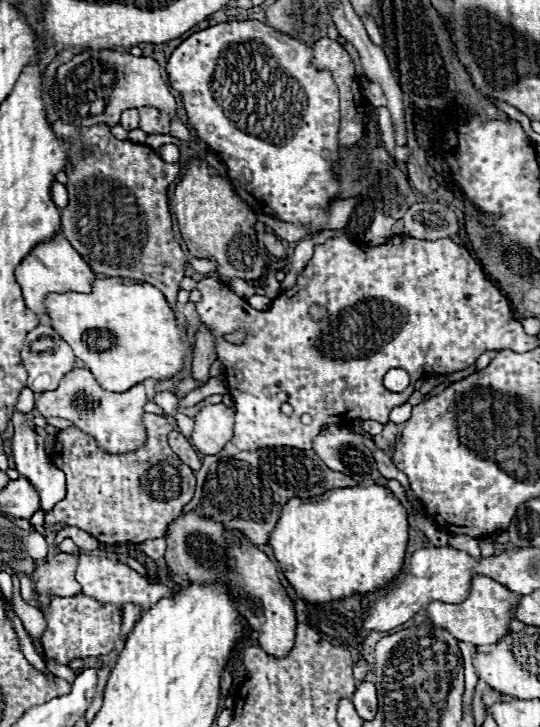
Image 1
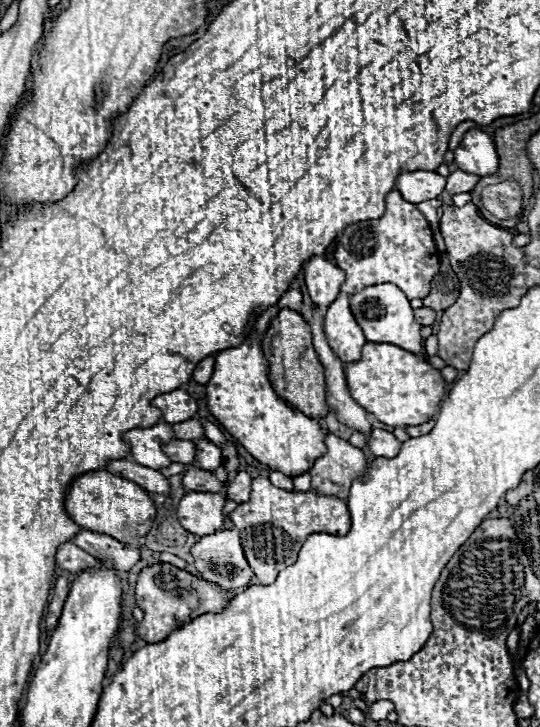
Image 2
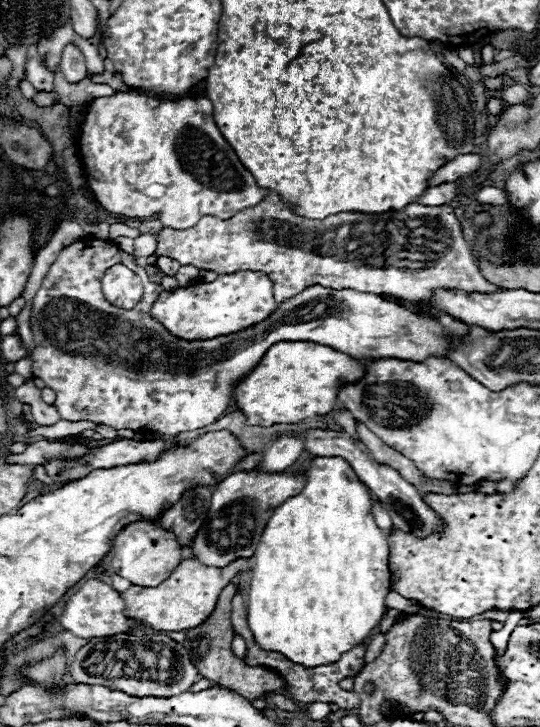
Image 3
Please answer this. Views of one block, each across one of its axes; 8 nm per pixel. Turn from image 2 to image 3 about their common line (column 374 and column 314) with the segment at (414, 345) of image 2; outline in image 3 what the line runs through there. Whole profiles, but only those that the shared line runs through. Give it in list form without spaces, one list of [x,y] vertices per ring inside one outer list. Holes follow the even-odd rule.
[[[84,240],[66,246],[56,262],[50,266],[42,280],[40,290],[32,302],[30,328],[34,334],[32,370],[36,378],[42,378],[48,388],[56,392],[56,410],[62,420],[80,422],[90,420],[96,424],[112,426],[116,430],[152,430],[158,434],[180,434],[186,430],[196,430],[216,422],[224,416],[228,404],[234,396],[234,386],[246,378],[252,368],[262,360],[268,348],[276,342],[316,342],[330,346],[338,352],[350,354],[352,358],[378,360],[378,358],[398,358],[422,362],[428,356],[444,356],[448,344],[458,344],[460,338],[442,338],[442,326],[428,314],[412,314],[404,306],[384,300],[376,294],[356,292],[356,290],[330,290],[322,286],[310,286],[298,296],[280,302],[278,308],[262,322],[212,340],[186,342],[168,334],[160,322],[148,316],[150,306],[164,288],[148,280],[148,274],[138,266],[132,254],[120,250],[118,246],[104,240]],[[114,264],[126,264],[134,274],[140,276],[144,284],[144,298],[134,310],[122,310],[110,306],[102,294],[100,280],[104,272]]]

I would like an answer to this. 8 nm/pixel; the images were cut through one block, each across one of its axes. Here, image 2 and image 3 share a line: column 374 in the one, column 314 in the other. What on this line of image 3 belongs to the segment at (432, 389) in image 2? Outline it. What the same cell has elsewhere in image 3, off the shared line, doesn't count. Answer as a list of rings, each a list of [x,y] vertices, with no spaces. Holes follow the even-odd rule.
[[[278,342],[274,344],[260,364],[236,386],[234,400],[248,416],[250,424],[296,424],[314,416],[326,416],[334,410],[338,390],[342,384],[356,384],[366,374],[366,366],[314,342]]]

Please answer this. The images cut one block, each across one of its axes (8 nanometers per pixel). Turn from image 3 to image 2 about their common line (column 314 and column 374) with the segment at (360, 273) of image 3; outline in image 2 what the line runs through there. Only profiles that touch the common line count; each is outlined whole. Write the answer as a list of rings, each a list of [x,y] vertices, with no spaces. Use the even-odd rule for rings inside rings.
[[[392,190],[386,196],[386,214],[382,218],[362,220],[362,222],[350,224],[344,230],[344,234],[338,240],[338,248],[336,248],[334,256],[336,256],[336,266],[346,272],[346,282],[342,284],[342,290],[340,290],[344,294],[356,294],[358,290],[364,290],[368,286],[390,282],[390,284],[396,284],[408,296],[408,300],[426,298],[430,294],[430,282],[440,268],[440,254],[434,246],[430,224],[418,212],[416,204],[406,202],[398,190]]]

